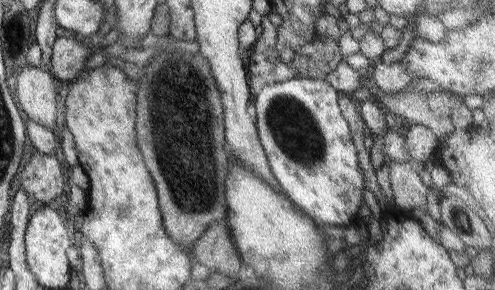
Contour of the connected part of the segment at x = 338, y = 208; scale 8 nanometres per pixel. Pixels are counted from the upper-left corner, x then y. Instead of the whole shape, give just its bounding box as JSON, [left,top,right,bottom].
[254,78,366,225]

